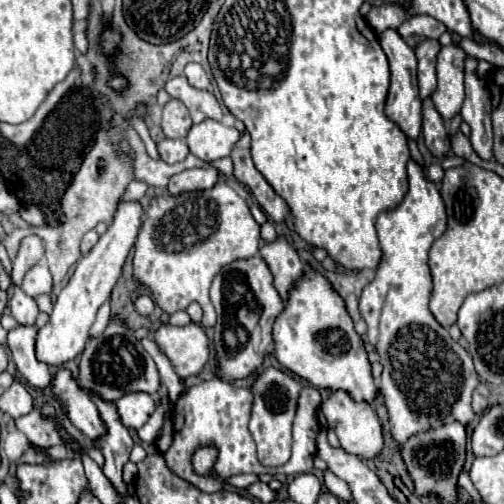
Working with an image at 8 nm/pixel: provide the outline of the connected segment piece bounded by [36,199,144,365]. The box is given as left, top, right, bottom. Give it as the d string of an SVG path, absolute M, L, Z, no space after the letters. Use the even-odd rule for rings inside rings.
M124 199L118 201L114 221L110 223L108 231L100 237L100 241L94 245L94 249L78 261L76 271L72 273L68 285L60 291L60 295L54 303L50 321L42 329L38 329L36 355L40 361L44 361L48 365L64 365L66 361L74 359L84 349L84 345L90 337L88 331L94 323L96 311L100 309L100 305L104 305L110 299L110 293L112 293L118 277L122 275L124 261L138 237L140 225L142 225L142 213L144 213L144 207L140 205L140 201L124 201Z

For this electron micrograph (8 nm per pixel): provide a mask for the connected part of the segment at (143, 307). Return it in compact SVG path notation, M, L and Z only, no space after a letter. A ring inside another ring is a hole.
M147 295L138 297L134 305L138 309L138 313L142 313L142 315L152 315L152 311L155 309L153 300Z

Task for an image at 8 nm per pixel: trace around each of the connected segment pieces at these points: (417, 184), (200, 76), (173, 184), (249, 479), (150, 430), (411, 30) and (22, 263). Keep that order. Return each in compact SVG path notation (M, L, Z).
M414 159L408 161L408 185L404 201L396 209L382 213L376 221L384 259L378 265L376 279L364 287L360 297L360 313L368 323L370 343L372 331L378 331L376 351L384 365L380 393L390 415L392 437L400 447L408 437L426 431L448 415L468 425L476 417L470 403L478 385L470 355L428 311L432 293L428 251L434 239L446 231L444 201L436 183L426 177L424 167Z
M188 63L184 69L184 75L188 77L190 85L194 85L196 89L208 89L210 87L210 79L208 79L208 75L200 63Z
M194 167L186 169L182 173L176 173L170 183L168 191L170 195L180 195L184 191L196 191L196 189L212 189L218 181L218 169L216 167Z
M234 475L234 477L230 477L226 483L242 489L242 487L250 487L252 483L258 483L258 481L260 481L258 475Z
M166 395L160 397L160 403L158 403L154 415L148 419L148 423L146 423L144 427L138 429L138 437L140 437L142 441L146 441L146 443L154 443L154 441L156 441L156 437L158 437L158 433L160 433L160 427L162 427L164 411L166 411L168 407L170 407L170 399L168 399Z
M416 15L398 27L398 33L406 39L408 35L420 35L424 39L438 39L446 33L446 25L430 15Z
M28 235L20 241L20 249L16 253L16 259L12 261L12 285L20 285L24 273L38 261L44 259L44 243L38 235Z

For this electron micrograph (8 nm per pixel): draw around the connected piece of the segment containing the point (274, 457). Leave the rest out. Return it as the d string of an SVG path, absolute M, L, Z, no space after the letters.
M268 367L252 385L254 393L254 407L250 419L250 433L258 447L258 459L264 467L278 467L290 459L290 445L292 445L292 419L296 411L296 399L302 385L288 373Z

